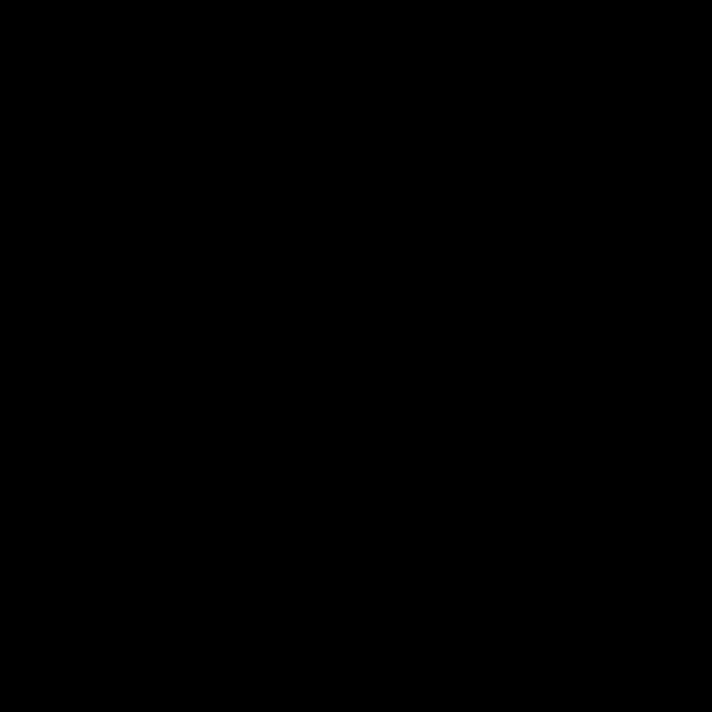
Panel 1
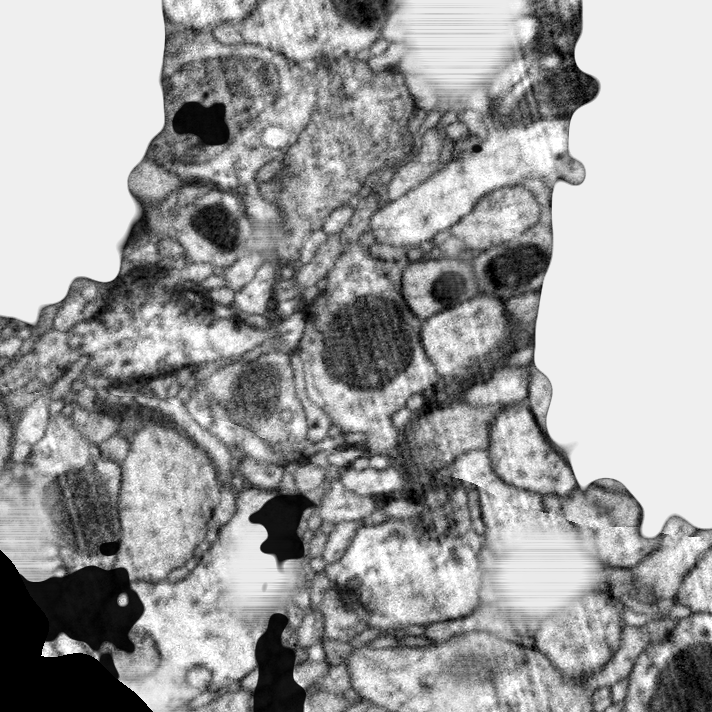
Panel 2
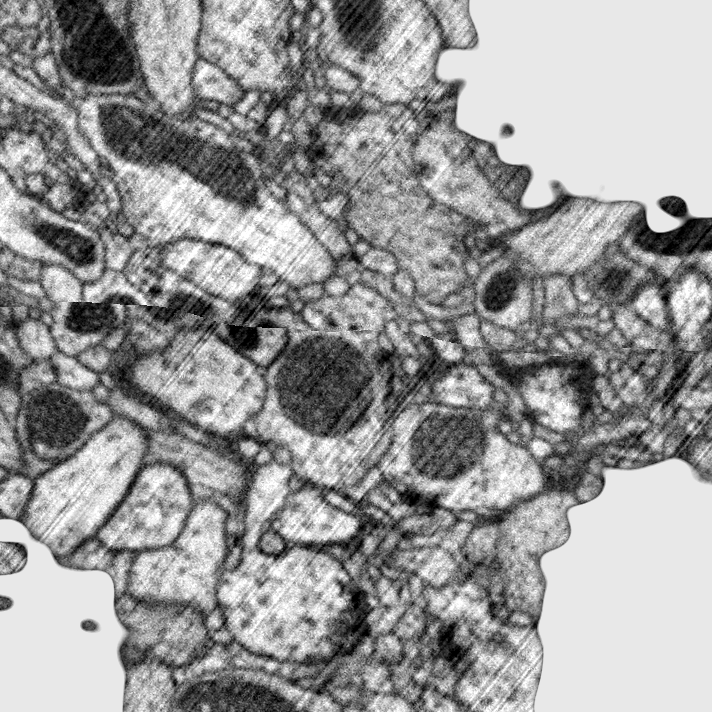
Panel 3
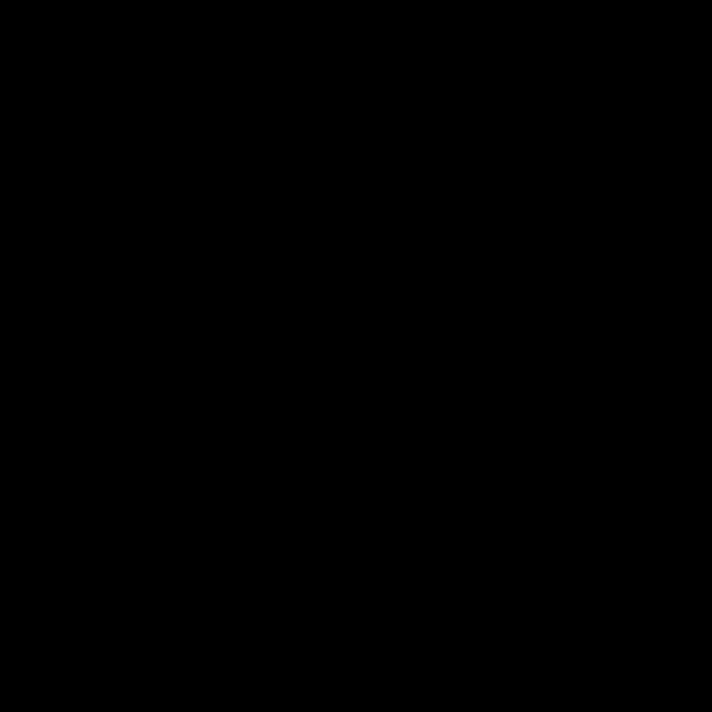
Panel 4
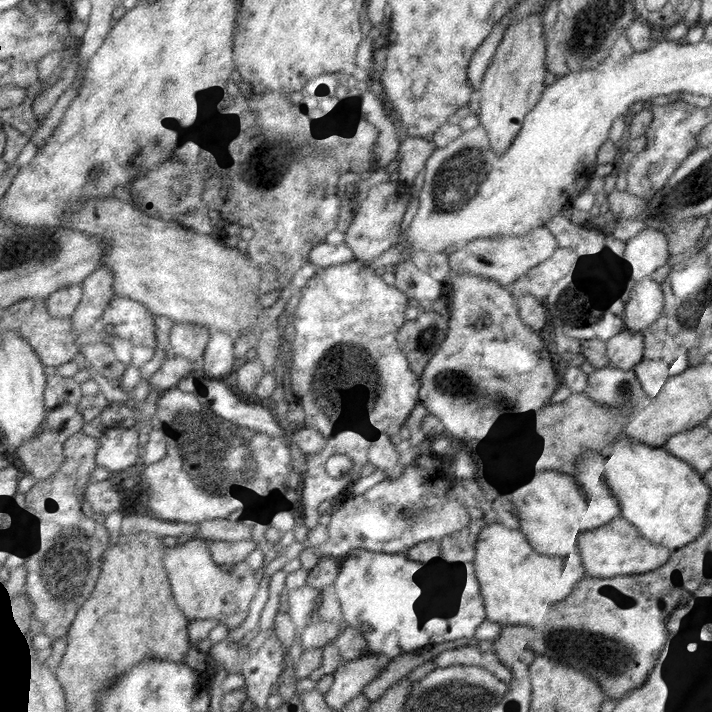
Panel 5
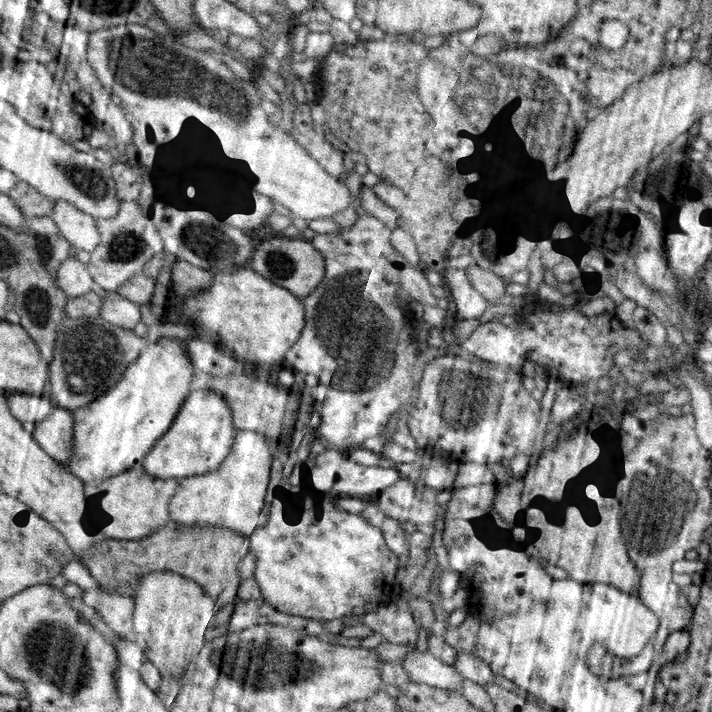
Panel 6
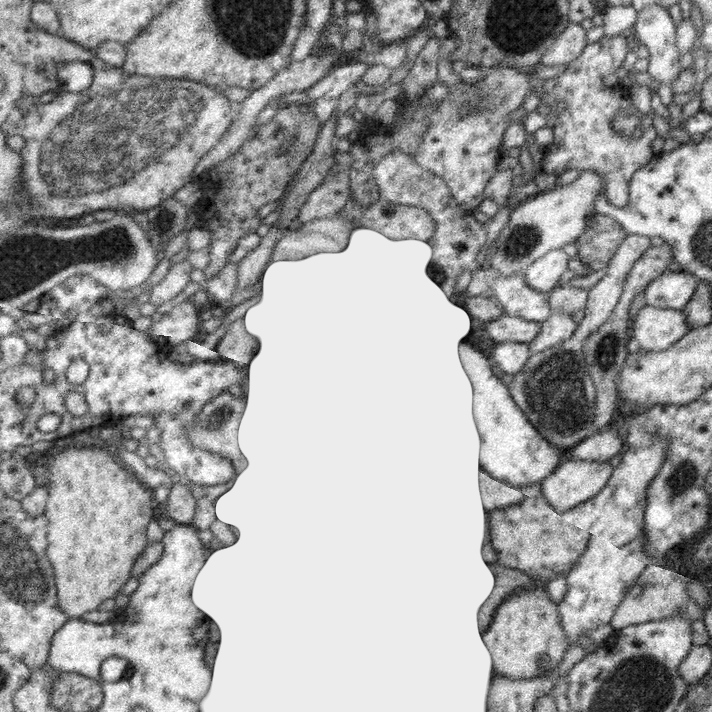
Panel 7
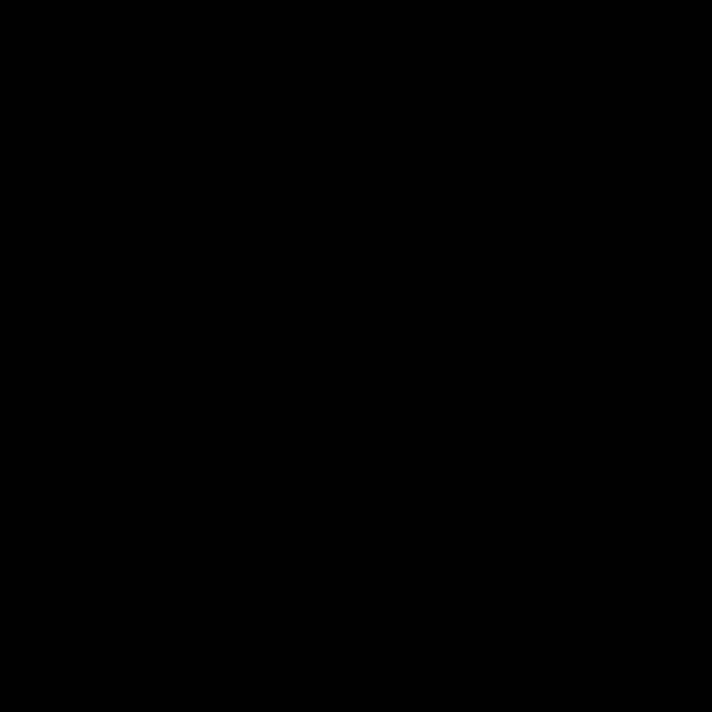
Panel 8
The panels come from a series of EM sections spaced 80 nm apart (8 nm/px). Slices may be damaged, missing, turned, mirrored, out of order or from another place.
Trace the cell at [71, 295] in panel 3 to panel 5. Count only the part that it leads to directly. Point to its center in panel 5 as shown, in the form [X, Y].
[646, 252]

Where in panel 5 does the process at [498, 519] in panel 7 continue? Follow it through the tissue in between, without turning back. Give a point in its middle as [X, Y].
[617, 549]

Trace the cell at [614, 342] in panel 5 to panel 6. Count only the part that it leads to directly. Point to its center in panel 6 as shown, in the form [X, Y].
[119, 311]

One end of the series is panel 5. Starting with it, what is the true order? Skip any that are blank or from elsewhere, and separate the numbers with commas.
5, 3, 6, 2, 7

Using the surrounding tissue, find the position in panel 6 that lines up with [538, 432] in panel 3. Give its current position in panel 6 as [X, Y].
[563, 386]

